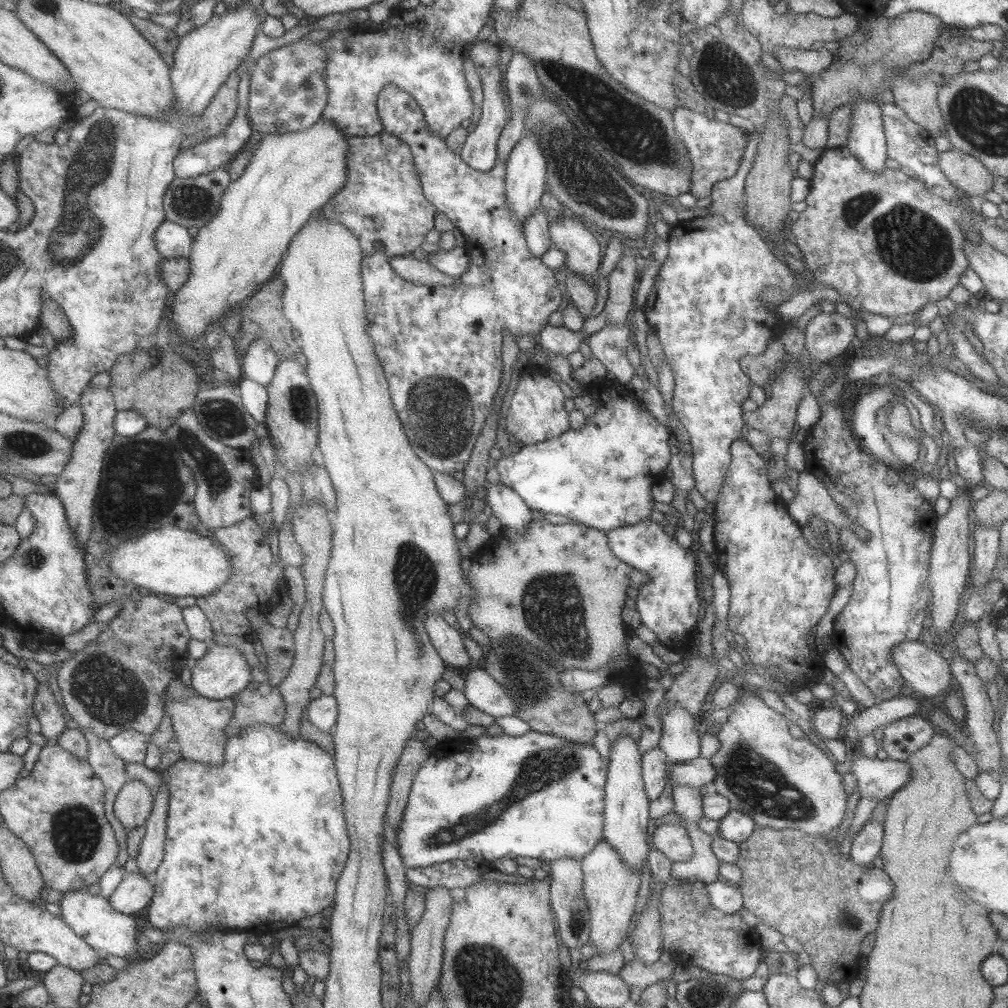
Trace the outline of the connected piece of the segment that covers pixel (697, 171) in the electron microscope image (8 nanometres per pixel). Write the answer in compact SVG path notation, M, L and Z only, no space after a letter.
M681 107L672 110L672 122L675 136L682 142L691 161L688 193L697 199L710 196L713 184L731 178L739 169L749 133L730 123L708 119L701 113Z

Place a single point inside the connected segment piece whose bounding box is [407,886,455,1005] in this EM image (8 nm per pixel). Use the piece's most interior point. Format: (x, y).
(424, 963)

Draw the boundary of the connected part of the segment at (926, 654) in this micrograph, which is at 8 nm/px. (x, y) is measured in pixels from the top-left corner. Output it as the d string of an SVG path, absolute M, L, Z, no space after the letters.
M916 641L895 644L890 648L889 654L906 686L911 686L917 696L932 697L941 694L943 691L947 692L951 687L955 686L949 660L947 660L945 654L937 653L937 651L927 648L927 646L923 646L923 644Z

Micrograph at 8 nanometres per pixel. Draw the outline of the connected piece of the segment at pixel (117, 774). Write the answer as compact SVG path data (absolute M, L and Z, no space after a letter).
M72 724L75 728L79 728L87 741L86 761L89 763L91 770L97 775L97 778L104 786L104 814L106 819L112 825L115 832L115 841L119 846L115 864L124 875L124 864L128 859L125 844L125 832L122 824L114 817L113 801L117 792L125 784L128 779L125 773L125 762L121 760L108 745L108 741L99 738L90 730L81 729L77 724Z

